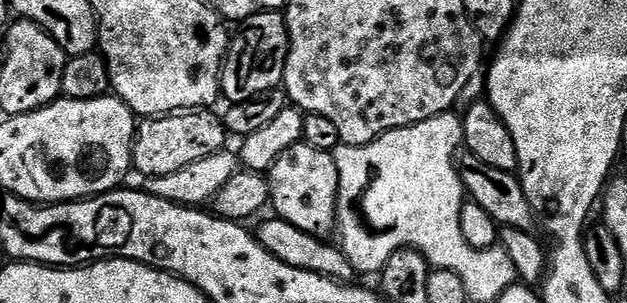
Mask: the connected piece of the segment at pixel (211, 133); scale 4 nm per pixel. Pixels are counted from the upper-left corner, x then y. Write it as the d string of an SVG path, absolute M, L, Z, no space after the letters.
M208 108L199 110L181 110L175 114L163 114L160 118L145 118L137 125L136 135L132 141L132 165L135 173L144 174L145 179L158 176L170 176L170 172L178 172L186 168L186 164L198 164L198 160L206 160L206 156L214 156L225 149L226 131L219 113Z

